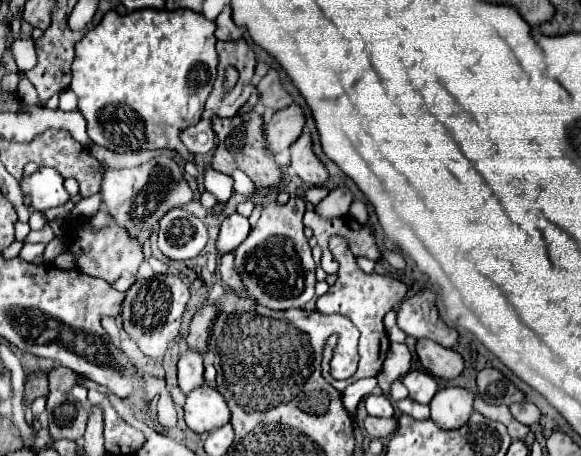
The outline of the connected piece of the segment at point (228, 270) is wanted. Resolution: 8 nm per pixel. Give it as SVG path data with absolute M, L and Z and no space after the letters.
M222 254L220 258L220 280L230 286L234 292L240 292L242 290L242 282L234 270L234 258L232 254Z

